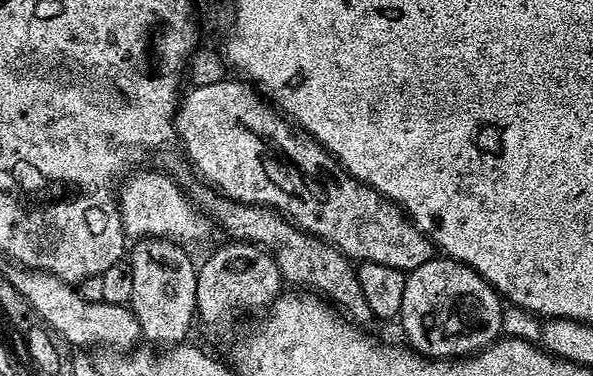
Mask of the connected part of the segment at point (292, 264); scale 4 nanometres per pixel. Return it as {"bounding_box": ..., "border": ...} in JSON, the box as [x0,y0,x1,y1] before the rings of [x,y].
{"bounding_box":[197,186,372,325],"border":[[[203,186],[197,196],[197,204],[205,213],[208,221],[219,228],[224,228],[228,232],[228,237],[237,240],[250,240],[252,243],[267,249],[275,257],[279,267],[280,277],[287,280],[288,285],[302,286],[312,293],[326,298],[334,307],[342,310],[356,325],[366,325],[366,320],[372,319],[369,310],[369,302],[365,302],[365,294],[361,290],[361,282],[357,275],[357,268],[352,261],[348,260],[347,255],[339,248],[334,248],[329,242],[325,242],[321,237],[313,235],[311,232],[305,232],[292,224],[282,212],[274,208],[260,208],[257,204],[242,204],[239,200],[233,200],[230,196],[223,195],[222,192],[210,187]]]}

